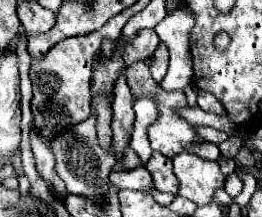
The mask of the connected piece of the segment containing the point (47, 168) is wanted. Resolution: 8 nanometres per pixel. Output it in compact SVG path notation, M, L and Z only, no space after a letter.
M30 127L30 149L34 153L36 169L42 175L42 179L48 183L50 191L54 191L60 197L66 197L66 187L64 187L62 179L54 171L54 155L50 153L46 141L36 133L34 127Z

